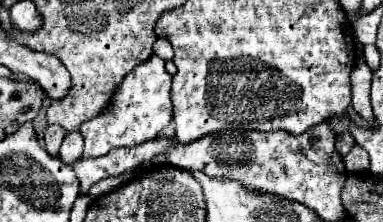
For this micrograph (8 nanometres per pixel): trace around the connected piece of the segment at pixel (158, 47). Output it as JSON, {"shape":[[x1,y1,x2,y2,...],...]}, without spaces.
{"shape":[[166,38,156,40,156,44,154,44,154,54,170,60,170,58,172,58,172,46,170,46,170,42,168,42]]}

